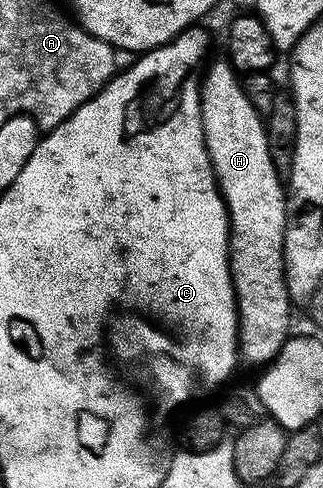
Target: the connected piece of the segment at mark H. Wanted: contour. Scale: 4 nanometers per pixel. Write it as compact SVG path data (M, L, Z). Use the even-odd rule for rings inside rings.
M227 60L214 61L207 66L200 82L200 118L204 128L204 142L216 176L216 186L220 188L224 205L228 209L232 278L240 307L240 356L245 362L248 360L252 365L264 367L280 354L280 349L288 340L288 324L292 321L294 308L284 278L284 229L290 220L286 189L270 159L262 115L252 106L250 99L246 99L244 86L236 70Z

